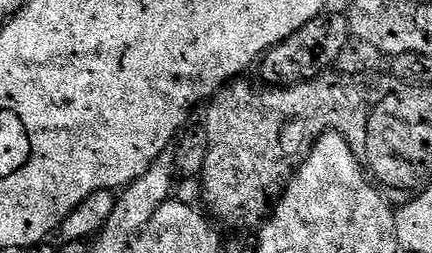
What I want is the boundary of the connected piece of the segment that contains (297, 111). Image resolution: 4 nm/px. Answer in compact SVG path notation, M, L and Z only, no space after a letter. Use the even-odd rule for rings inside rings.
M322 75L307 80L305 84L293 84L291 88L258 84L249 84L246 78L239 78L227 84L204 108L208 160L204 162L200 177L202 196L210 207L209 215L215 221L223 220L234 228L257 229L269 217L272 205L285 192L286 185L309 156L314 143L326 132L338 132L350 143L352 150L358 153L362 144L366 144L366 111L370 109L370 104L374 104L382 92L390 92L390 88L402 85L396 79L326 80Z

